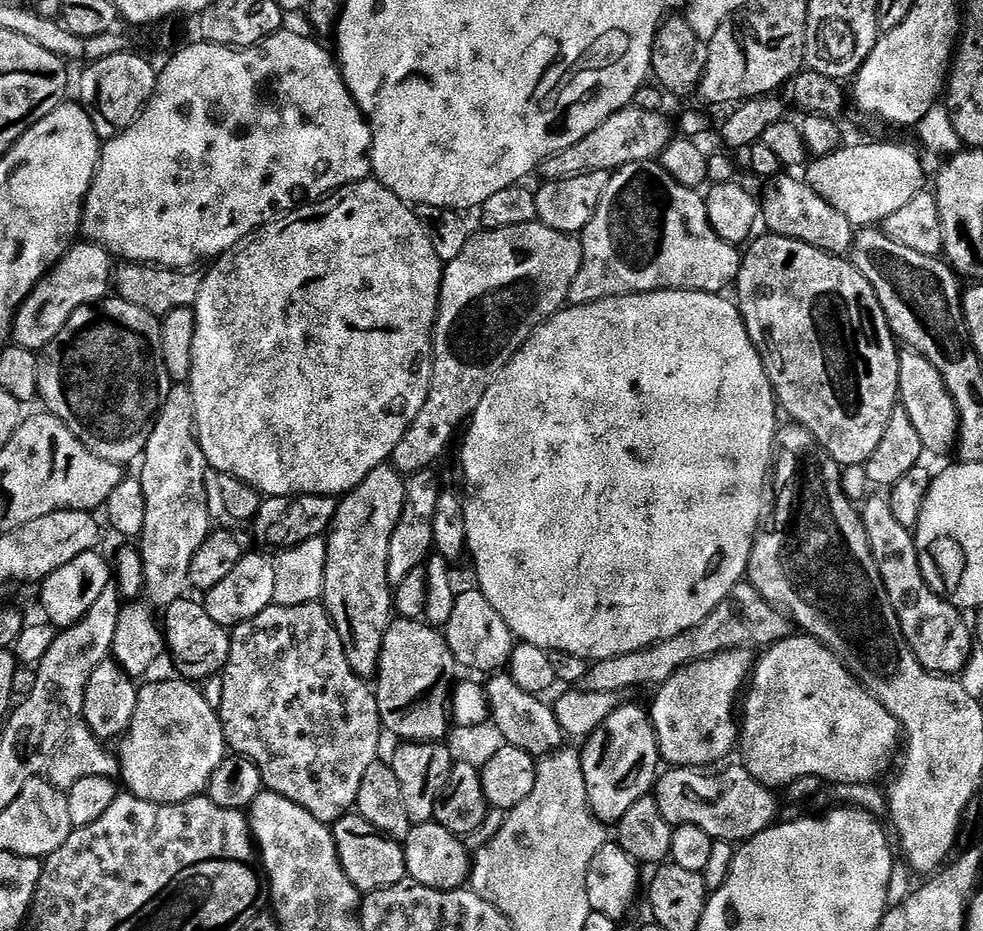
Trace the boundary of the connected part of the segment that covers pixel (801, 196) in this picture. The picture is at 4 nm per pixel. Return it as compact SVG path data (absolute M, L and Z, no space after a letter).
M792 180L789 182L789 184L784 184L781 186L781 188L772 188L769 190L768 193L765 194L764 200L762 196L762 224L764 227L764 224L769 233L773 236L785 236L786 238L790 240L797 240L798 242L802 242L803 244L809 244L810 246L814 246L818 250L822 250L823 252L828 252L832 256L843 256L847 257L849 253L851 253L852 250L852 242L854 239L854 227L852 226L851 222L849 222L843 215L838 213L837 210L832 207L832 205L828 204L826 201L823 200L819 196L818 193L815 192L815 190L812 188L811 184L808 182L802 182L802 184L799 184L798 181Z

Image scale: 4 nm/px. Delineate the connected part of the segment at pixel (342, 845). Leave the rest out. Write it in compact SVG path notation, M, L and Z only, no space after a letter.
M351 812L337 820L332 826L332 837L335 838L335 848L338 850L339 862L347 880L361 893L377 892L390 885L407 879L408 867L405 864L403 845L392 840L357 813Z

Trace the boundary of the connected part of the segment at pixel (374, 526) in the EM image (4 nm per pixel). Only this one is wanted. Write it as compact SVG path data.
M391 467L371 472L336 505L336 517L327 533L326 582L322 603L342 638L350 670L368 682L380 671L384 635L394 619L394 588L388 583L390 538L408 503L405 477Z

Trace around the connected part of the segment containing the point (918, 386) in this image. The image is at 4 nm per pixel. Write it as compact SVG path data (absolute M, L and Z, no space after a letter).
M911 350L900 357L899 403L910 414L910 422L914 422L914 430L918 430L918 438L922 438L922 446L929 457L944 456L958 444L960 410L946 390L942 374Z

